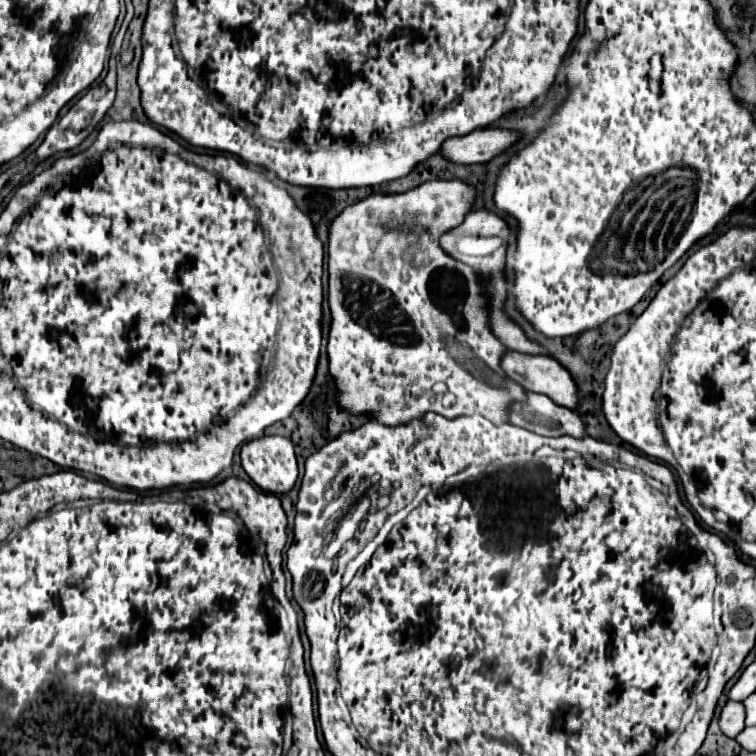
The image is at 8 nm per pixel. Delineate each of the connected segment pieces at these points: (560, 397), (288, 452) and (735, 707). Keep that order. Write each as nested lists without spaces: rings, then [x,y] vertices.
[[[508,349],[502,355],[502,371],[526,391],[548,395],[562,407],[576,409],[576,385],[570,373],[552,357],[526,355]]]
[[[282,435],[254,439],[242,445],[242,467],[248,477],[270,493],[286,493],[298,479],[294,443]]]
[[[728,701],[722,707],[722,711],[720,711],[718,725],[720,725],[720,731],[726,737],[736,737],[744,729],[744,709],[742,709],[742,703]]]

